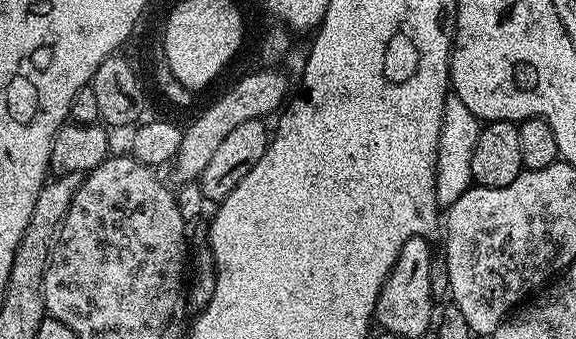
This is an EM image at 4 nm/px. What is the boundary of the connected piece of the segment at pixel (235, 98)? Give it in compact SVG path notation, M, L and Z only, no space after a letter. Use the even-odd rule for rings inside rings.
M278 69L262 70L266 71L251 70L238 82L231 82L227 91L190 128L187 126L183 130L178 155L172 161L174 175L179 184L195 182L201 176L204 165L208 165L209 159L224 142L224 137L228 137L228 133L232 133L236 125L244 125L244 121L253 119L265 120L266 115L273 116L287 102L285 77Z

